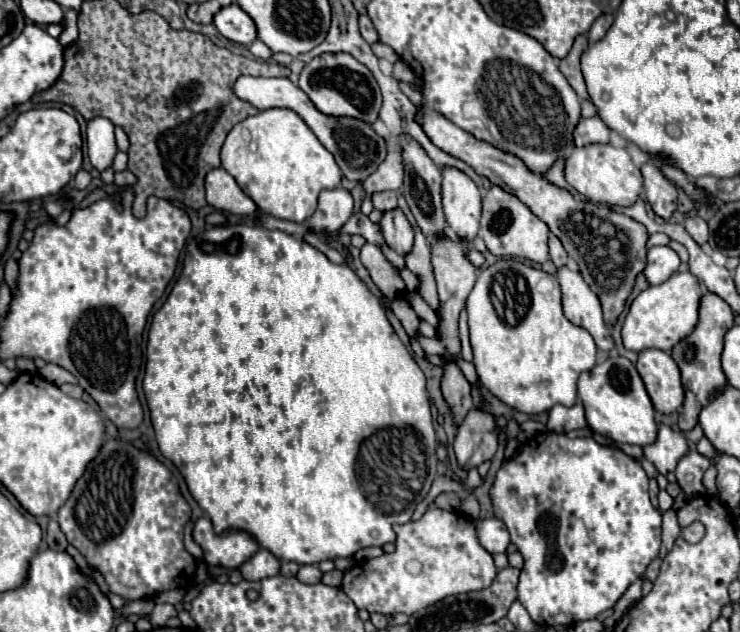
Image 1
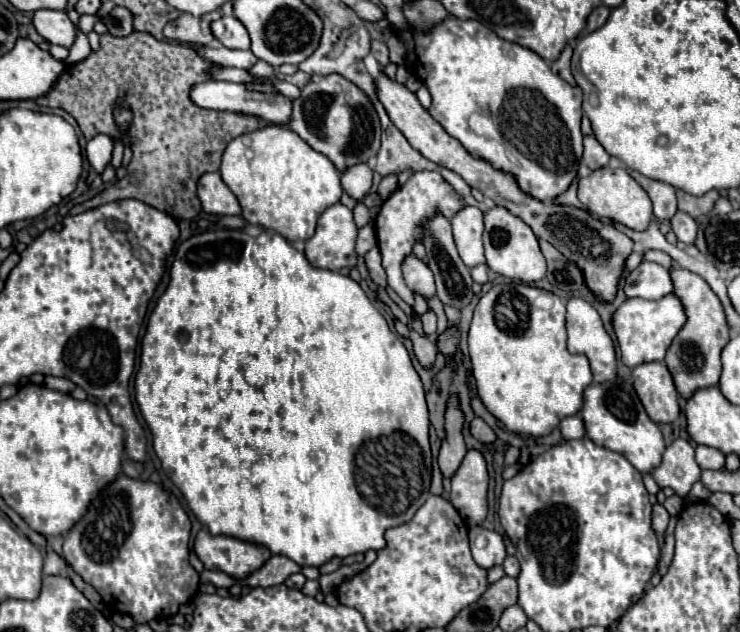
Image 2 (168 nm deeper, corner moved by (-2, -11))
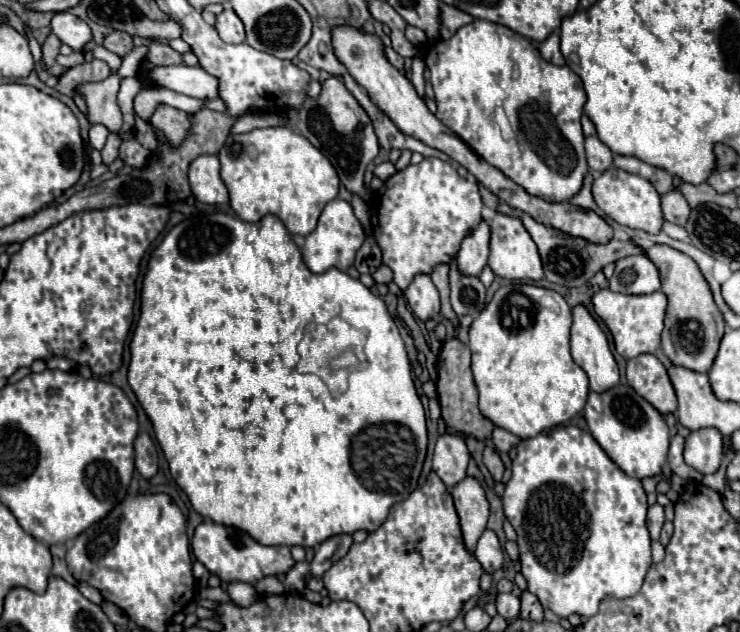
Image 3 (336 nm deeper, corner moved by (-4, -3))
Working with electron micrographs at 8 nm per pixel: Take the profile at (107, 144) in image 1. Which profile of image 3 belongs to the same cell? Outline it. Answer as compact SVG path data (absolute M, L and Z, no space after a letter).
M92 125L90 127L90 145L100 151L104 147L108 135L110 135L110 131L104 125Z

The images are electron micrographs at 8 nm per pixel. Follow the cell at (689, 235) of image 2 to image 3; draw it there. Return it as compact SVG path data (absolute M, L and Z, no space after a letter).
M672 189L670 193L666 193L662 197L662 213L664 213L666 221L676 223L680 227L686 227L688 215L690 215L690 205L680 191Z

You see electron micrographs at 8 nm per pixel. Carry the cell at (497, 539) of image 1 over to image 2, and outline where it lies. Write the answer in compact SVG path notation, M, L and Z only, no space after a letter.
M472 527L468 533L472 557L480 567L490 569L494 565L502 565L502 561L506 559L502 535L498 535L496 531L486 531L482 527Z

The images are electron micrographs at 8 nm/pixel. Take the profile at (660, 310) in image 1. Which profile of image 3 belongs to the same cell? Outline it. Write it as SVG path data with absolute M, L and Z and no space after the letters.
M602 289L600 293L594 295L592 303L596 313L604 319L604 323L612 331L616 351L624 359L632 359L642 353L660 351L660 335L664 329L664 315L668 307L668 299L662 291L650 295L624 295L624 293L614 293L610 289Z

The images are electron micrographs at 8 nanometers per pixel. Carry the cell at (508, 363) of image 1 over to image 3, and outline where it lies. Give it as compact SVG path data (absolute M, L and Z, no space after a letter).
M512 281L494 293L492 301L468 329L472 371L480 393L480 411L486 419L520 439L530 439L548 427L562 425L584 409L588 399L588 375L584 375L584 369L576 365L570 355L570 325L570 305L556 291Z

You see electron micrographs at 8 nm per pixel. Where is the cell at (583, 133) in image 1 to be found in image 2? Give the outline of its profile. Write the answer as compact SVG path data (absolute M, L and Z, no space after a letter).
M584 137L584 157L582 163L588 169L600 169L606 167L610 161L610 155L606 153L606 149L596 141L596 137Z

